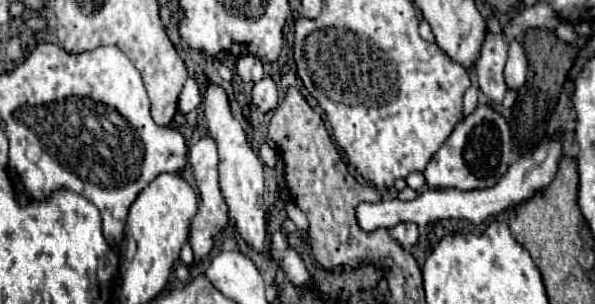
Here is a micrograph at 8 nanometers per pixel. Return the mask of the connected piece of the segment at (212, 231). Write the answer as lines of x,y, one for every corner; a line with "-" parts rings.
202,137
196,145
190,147
188,159
190,159
190,165
194,169
196,187
198,187
198,193
200,193
200,209
198,209
198,215
194,217
192,229
190,229
190,245
192,245
192,251
194,251
194,261
204,263
208,259
208,255
212,253
212,249
214,249
214,237
222,229
226,229
226,225
228,225
228,205
226,205
222,189
220,189
218,153
216,153
214,139

